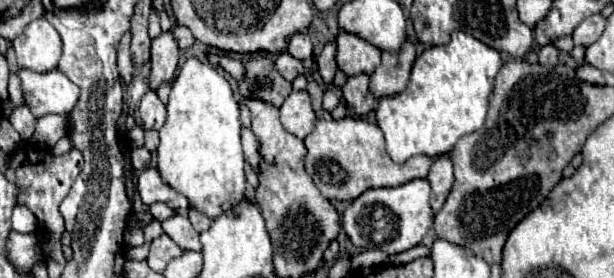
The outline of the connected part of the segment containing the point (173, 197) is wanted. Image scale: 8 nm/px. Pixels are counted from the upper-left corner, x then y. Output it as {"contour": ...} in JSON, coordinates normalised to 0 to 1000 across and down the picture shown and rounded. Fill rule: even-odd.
{"contour":[[[249,601],[230,622],[223,651],[223,687],[236,737],[249,737],[262,723],[282,752],[311,752],[311,730],[305,723],[305,709],[298,709],[295,694],[279,680],[272,658],[265,658],[265,644],[259,637],[259,615]]]}

